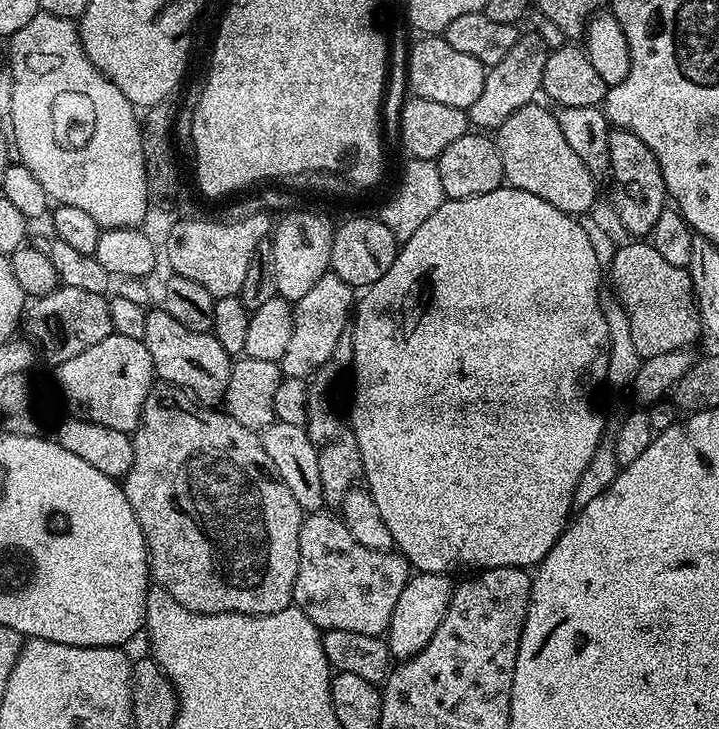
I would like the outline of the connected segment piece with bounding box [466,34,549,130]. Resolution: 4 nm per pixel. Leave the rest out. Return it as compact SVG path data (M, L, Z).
M537 34L521 35L517 38L506 58L485 71L482 94L478 94L478 102L466 109L469 121L477 129L495 130L502 126L502 122L506 122L506 118L510 118L510 114L514 114L514 110L522 110L522 106L533 103L542 92L540 83L548 53L549 49Z

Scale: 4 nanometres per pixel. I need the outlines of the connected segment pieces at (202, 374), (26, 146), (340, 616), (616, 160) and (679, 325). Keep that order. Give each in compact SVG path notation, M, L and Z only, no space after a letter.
M156 306L148 312L143 342L146 350L150 350L153 373L159 379L161 376L165 385L180 388L205 406L223 401L226 386L230 386L233 357L222 350L222 342L211 332L190 330L190 326L182 326L182 322L170 318L163 306Z
M41 10L37 16L30 18L30 22L26 22L26 26L22 26L22 30L15 32L7 44L8 60L12 63L10 71L14 82L14 98L10 98L10 118L12 119L10 140L14 145L15 155L16 152L20 155L17 156L19 163L25 164L30 170L30 174L34 174L34 178L38 178L38 183L42 185L42 190L46 190L49 201L66 206L78 206L83 212L90 214L90 218L94 218L94 222L98 222L101 229L135 228L143 225L144 215L148 212L150 193L146 182L144 155L142 154L142 134L140 133L142 124L138 119L137 109L128 101L126 94L122 94L122 90L118 90L118 86L114 86L114 82L106 79L90 62L80 41L77 21L67 20Z
M324 514L305 515L302 526L298 530L298 578L294 578L294 590L292 591L293 605L300 608L302 614L306 614L306 618L310 618L310 622L314 622L317 628L324 632L329 632L330 630L350 630L354 634L370 634L371 636L383 637L390 626L390 614L394 614L394 605L398 602L398 594L402 594L402 586L406 586L410 575L408 561L396 550L379 552L378 550L370 550L370 546L362 546L362 542L358 542L358 538L354 538L354 534L350 534L350 530L343 519L337 518L335 515L333 515L334 517L320 515Z
M613 127L608 134L610 146L610 181L612 180L611 206L621 219L625 233L632 238L644 238L651 233L654 222L658 222L658 214L666 207L664 179L658 158L638 134L630 134L630 130Z
M648 242L621 243L616 249L615 263L636 264L636 272L628 276L628 297L624 308L628 311L626 332L632 336L640 358L660 356L676 349L687 349L702 334L700 310L692 295L692 280L685 269L670 266Z

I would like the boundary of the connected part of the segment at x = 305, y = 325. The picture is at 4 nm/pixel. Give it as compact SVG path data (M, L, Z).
M331 274L318 278L314 287L301 300L295 301L290 343L286 345L286 354L282 354L278 362L281 373L284 376L311 377L318 366L322 366L322 362L326 362L330 354L334 354L334 345L338 338L346 335L353 308L354 290L349 284Z

